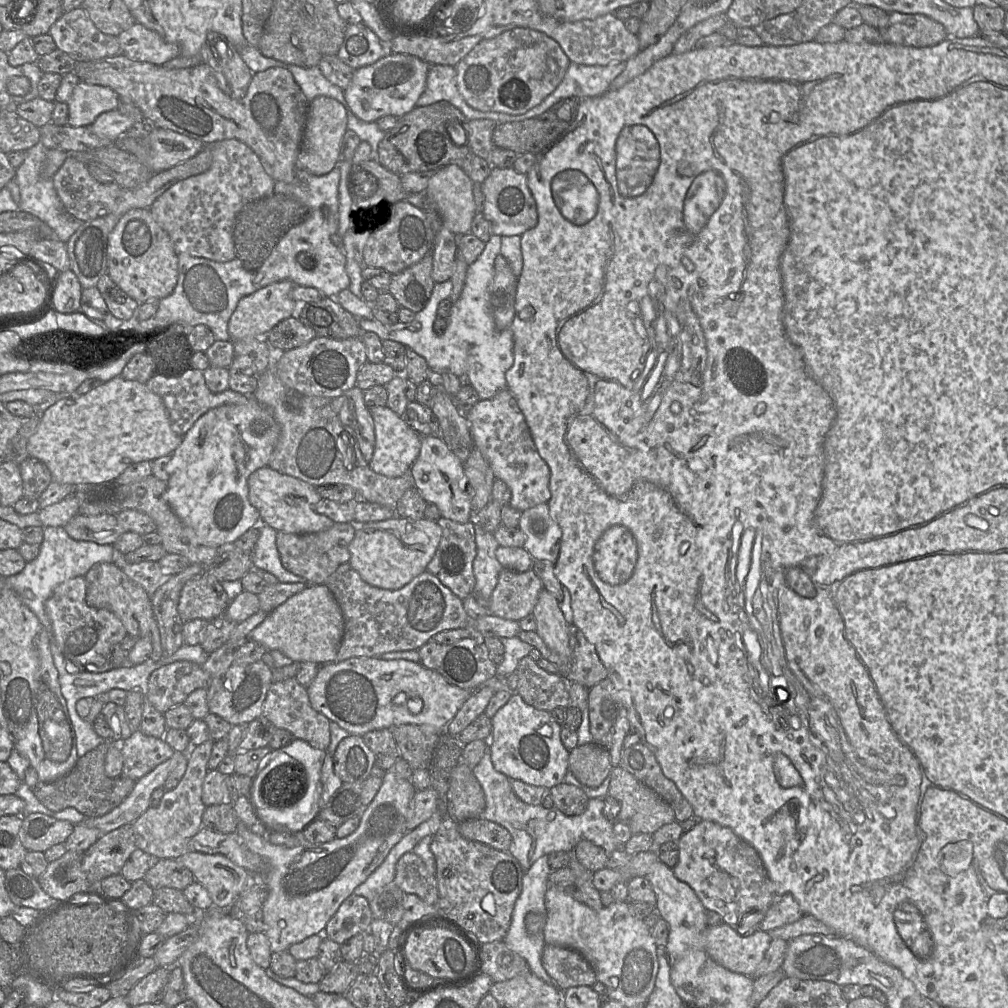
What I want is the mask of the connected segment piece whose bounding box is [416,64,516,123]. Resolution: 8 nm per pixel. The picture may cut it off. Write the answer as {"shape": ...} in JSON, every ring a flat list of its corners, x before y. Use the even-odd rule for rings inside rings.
{"shape":[[430,65,426,89,419,97,416,107,423,107,439,101,448,101,457,107,469,120,487,118,496,123,516,120,515,115,494,111,480,111,467,104,457,86,457,69,451,65]]}

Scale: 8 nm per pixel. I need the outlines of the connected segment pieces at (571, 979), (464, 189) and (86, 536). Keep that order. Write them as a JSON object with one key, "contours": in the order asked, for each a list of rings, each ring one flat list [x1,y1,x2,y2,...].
{"contours":[[[545,944,542,964,560,990,576,986,592,987,597,981,595,972,586,959,570,948]],[[458,164,439,169,429,180,425,196,440,216,443,226,462,236,470,232,476,214,474,182]],[[108,513,97,516,77,514,63,528,74,540,90,541,100,545,112,545,126,532,119,524,116,515]]]}

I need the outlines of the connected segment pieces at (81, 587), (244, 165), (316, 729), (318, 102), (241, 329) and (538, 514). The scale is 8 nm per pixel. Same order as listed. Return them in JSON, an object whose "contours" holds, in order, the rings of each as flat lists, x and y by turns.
{"contours":[[[84,576,74,577,58,585,45,602,45,612,51,621,56,643,65,658,92,673,113,669,111,647,120,643,128,633,121,620,112,612,86,603]],[[226,139,205,146,212,154,211,167,171,186,149,209,168,233,177,256,186,253,215,262,229,262,236,258,233,229,237,214,247,203,273,194,275,181,245,143]],[[295,677,271,683,263,703,262,716,275,727,288,730,295,738,306,741,314,748,327,750,329,746,330,720,311,706,307,689]],[[318,96,308,106,307,120,297,157,297,169,320,176,329,173,339,163,339,152,348,120,344,106,334,98]],[[283,280,265,286,256,292,244,296,228,322,228,333,232,342,247,337,264,337,280,321,292,316,296,301,292,298,292,290,295,284,289,280]],[[547,503,521,513,519,528,525,534,524,548,533,560,556,563,562,539,562,530,550,515]]]}

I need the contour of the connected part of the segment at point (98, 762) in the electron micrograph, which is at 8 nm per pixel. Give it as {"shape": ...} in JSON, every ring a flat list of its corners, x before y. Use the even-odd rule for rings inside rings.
{"shape":[[102,741,96,748,78,758,73,769,65,776,52,782,41,782,32,788,36,798,49,810,59,812,74,808,86,818,95,818,107,814,120,805,132,792,134,780,123,775,110,778,105,774,105,758,111,742]]}

